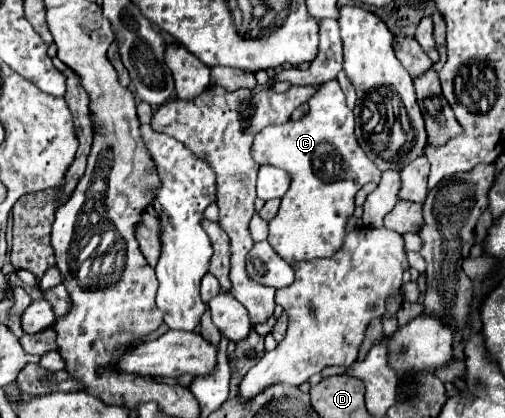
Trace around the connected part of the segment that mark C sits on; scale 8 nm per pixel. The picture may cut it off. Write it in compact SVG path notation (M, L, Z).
M330 80L318 88L318 92L308 100L308 114L302 120L292 121L283 125L264 128L256 134L252 144L252 158L258 164L272 164L290 174L290 188L282 198L278 214L270 220L268 242L272 248L288 262L312 260L312 258L328 258L340 246L346 234L346 220L354 212L354 196L366 182L380 182L380 170L374 162L362 152L356 134L354 134L354 114L346 106L344 92L340 90L338 80Z

